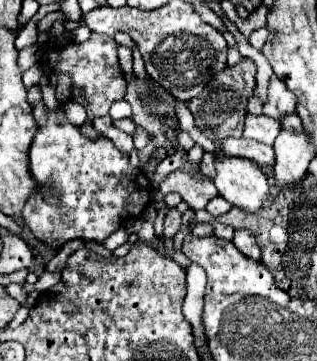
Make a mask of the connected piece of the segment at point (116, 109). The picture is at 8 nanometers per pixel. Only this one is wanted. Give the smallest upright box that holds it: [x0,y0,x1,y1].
[108,99,132,120]

